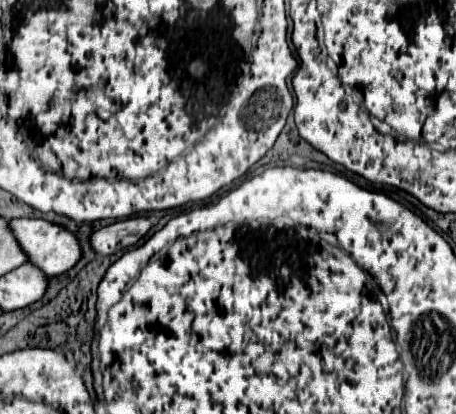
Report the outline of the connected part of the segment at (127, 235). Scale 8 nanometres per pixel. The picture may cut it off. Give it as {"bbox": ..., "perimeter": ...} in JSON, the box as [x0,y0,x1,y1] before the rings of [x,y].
{"bbox":[90,217,152,255],"perimeter":[[[130,217],[106,225],[90,235],[90,247],[98,255],[114,255],[130,245],[136,245],[152,227],[146,217]]]}

